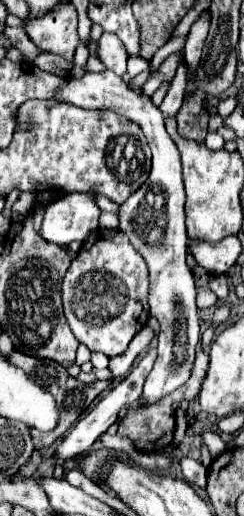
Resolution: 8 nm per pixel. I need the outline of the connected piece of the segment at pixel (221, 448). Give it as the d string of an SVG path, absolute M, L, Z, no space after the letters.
M206 431L202 437L204 437L204 443L206 443L206 447L210 449L212 457L226 451L226 443L224 443L224 439L220 437L220 433L216 433L216 431Z

